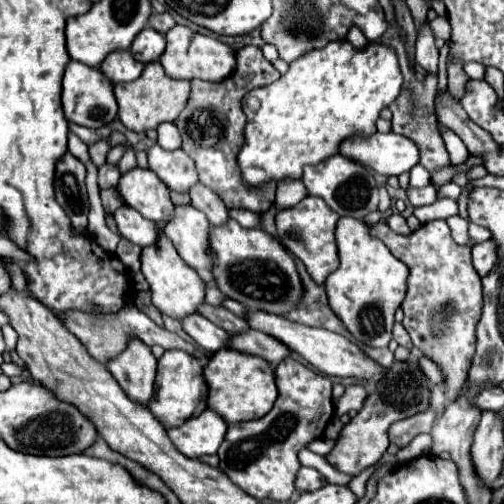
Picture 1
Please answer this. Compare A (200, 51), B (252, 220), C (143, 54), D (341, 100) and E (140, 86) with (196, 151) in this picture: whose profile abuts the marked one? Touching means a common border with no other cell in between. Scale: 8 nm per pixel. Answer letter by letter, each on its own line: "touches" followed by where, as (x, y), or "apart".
A: touches (234, 68)
B: touches (245, 208)
C: apart
D: touches (243, 139)
E: touches (186, 102)

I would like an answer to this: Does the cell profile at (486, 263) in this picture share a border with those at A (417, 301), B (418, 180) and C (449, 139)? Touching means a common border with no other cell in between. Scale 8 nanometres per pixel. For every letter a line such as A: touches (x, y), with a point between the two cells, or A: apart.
A: touches (472, 264)
B: apart
C: apart

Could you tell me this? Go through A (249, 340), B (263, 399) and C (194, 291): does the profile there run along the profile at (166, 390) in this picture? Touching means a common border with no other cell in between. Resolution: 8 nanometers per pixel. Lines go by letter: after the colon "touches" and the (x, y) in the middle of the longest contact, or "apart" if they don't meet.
A: apart
B: touches (207, 386)
C: apart

